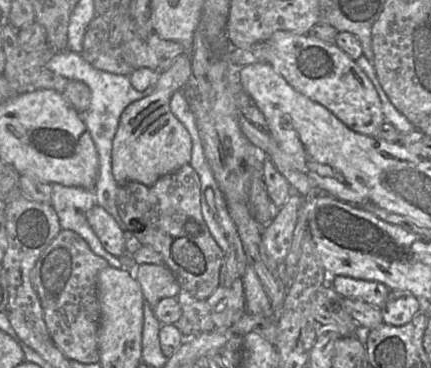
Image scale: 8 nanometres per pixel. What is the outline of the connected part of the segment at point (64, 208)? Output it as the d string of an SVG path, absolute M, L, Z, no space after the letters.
M51 184L51 206L59 217L63 230L72 230L79 234L98 256L105 259L109 265L123 268L120 258L104 249L99 238L89 225L86 212L97 206L97 195L94 189Z

